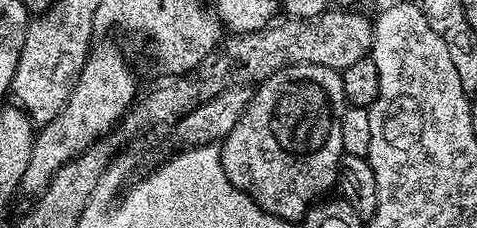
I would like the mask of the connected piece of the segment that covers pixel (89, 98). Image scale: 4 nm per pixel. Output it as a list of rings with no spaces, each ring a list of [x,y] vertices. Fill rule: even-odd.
[[[99,40],[90,47],[83,70],[77,76],[77,83],[74,84],[61,113],[36,133],[31,162],[27,162],[27,174],[23,174],[21,179],[22,193],[44,192],[45,187],[53,181],[54,174],[64,164],[84,152],[90,144],[102,139],[138,99],[137,80],[133,77],[132,70],[125,65],[120,50],[109,40]]]

